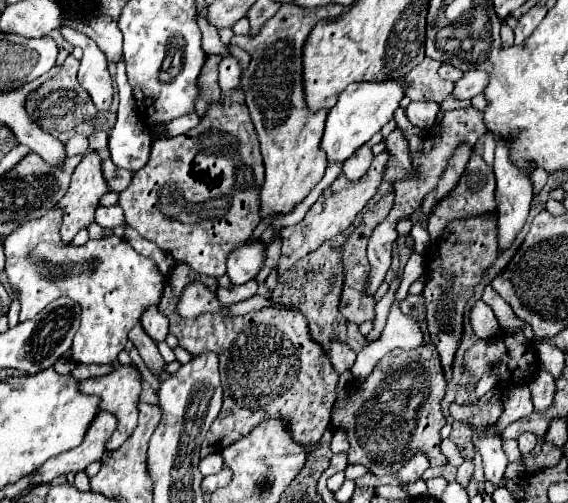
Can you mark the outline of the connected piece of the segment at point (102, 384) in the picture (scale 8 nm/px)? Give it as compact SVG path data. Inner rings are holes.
M119 366L117 370L113 370L107 376L81 380L79 392L85 392L89 396L99 396L99 408L105 410L105 412L111 412L117 418L117 428L105 444L107 452L117 450L137 426L137 402L139 402L139 394L141 394L141 382L139 382L139 376L137 376L137 368L135 366Z

